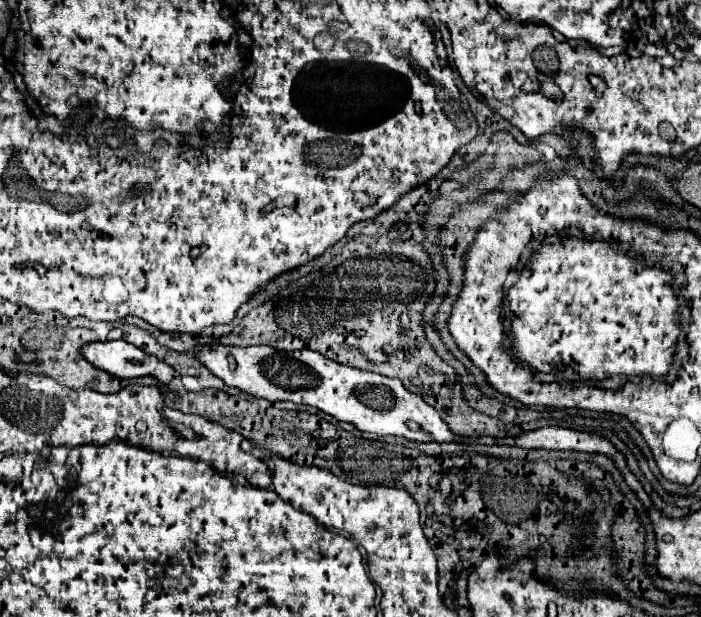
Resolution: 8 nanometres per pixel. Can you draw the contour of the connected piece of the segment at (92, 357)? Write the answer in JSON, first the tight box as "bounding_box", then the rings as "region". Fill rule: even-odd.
{"bounding_box":[80,340,174,384],"region":[[[126,340],[90,342],[88,346],[80,348],[80,354],[96,368],[106,370],[118,378],[154,376],[162,384],[168,384],[174,378],[174,370],[166,362],[160,362]]]}

